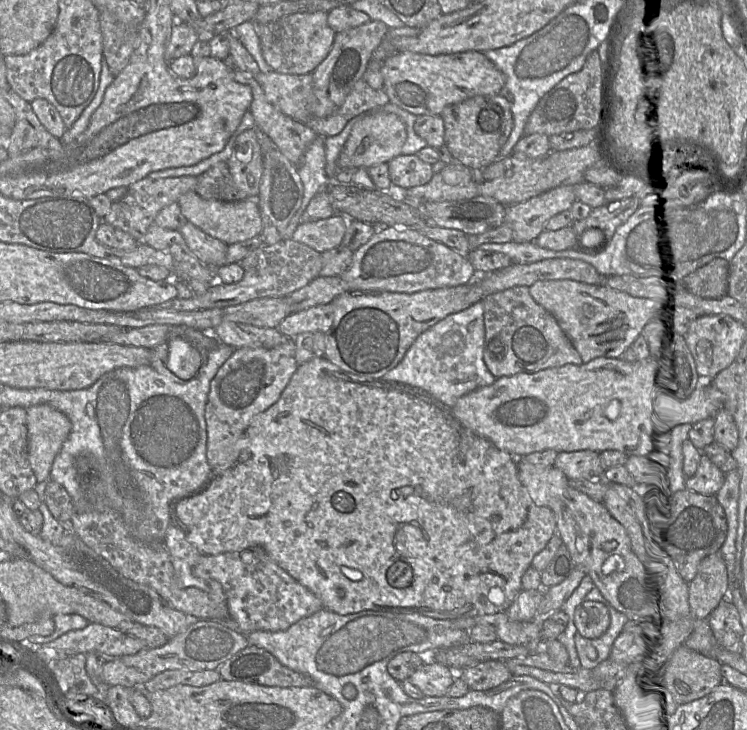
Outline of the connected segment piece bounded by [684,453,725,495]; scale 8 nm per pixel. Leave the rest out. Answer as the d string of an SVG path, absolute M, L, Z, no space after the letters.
M702 453L696 472L685 476L684 486L700 494L716 495L724 479L725 474Z

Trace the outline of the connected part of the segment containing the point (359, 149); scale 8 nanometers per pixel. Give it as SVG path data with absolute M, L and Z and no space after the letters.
M376 110L358 116L349 137L337 160L341 168L369 168L370 166L388 163L401 154L407 132L403 121L395 114Z

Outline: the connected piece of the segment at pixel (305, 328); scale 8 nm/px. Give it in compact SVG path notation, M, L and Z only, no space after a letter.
M328 303L290 313L281 321L277 329L291 339L304 332L320 331L326 334L333 320L334 309L332 304Z

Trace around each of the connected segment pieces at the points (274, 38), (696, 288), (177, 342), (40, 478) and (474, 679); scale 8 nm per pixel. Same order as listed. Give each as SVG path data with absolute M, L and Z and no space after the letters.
M295 13L257 27L262 56L273 71L303 75L315 70L330 52L336 34L328 25L327 14Z
M715 258L679 279L694 295L719 299L728 291L729 262Z
M183 337L172 338L167 344L169 370L183 381L195 377L201 367L198 350Z
M48 404L27 409L28 459L38 484L50 480L56 456L71 432L71 422Z
M488 660L457 673L470 690L489 690L508 681L513 675L502 660Z

